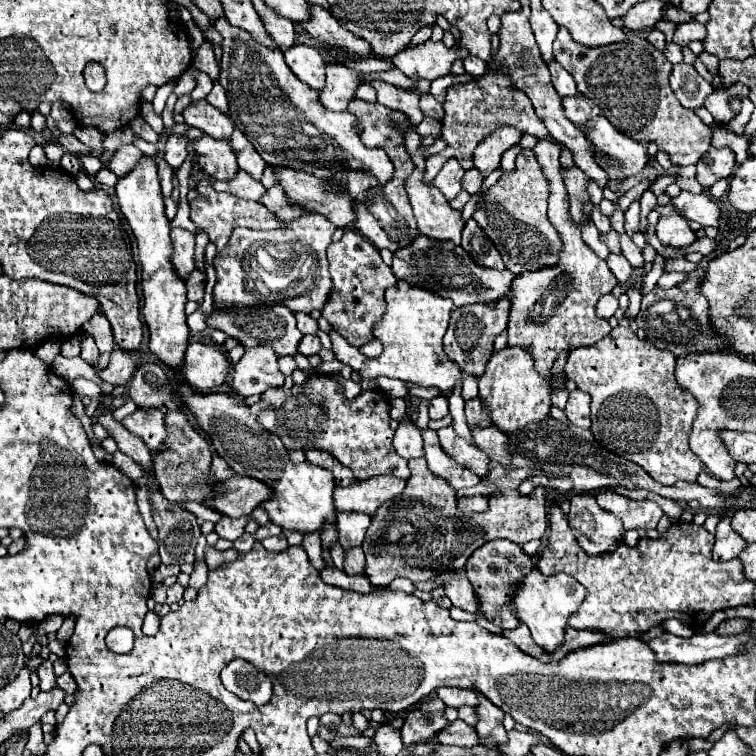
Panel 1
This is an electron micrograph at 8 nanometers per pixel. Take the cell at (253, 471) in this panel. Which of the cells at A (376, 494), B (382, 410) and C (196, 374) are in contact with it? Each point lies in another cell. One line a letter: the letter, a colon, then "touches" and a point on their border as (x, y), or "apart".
A: touches (332, 500)
B: touches (269, 430)
C: touches (189, 384)

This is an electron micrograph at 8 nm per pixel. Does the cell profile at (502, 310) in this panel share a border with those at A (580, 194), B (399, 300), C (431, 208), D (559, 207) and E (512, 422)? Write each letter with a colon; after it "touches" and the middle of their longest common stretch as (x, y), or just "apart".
A: apart
B: touches (443, 345)
C: apart
D: touches (508, 314)
E: touches (485, 366)

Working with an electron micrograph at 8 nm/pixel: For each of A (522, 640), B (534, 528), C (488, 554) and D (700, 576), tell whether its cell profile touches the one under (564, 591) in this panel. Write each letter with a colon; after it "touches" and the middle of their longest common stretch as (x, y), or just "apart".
A: touches (528, 630)
B: apart
C: touches (512, 595)
D: touches (574, 578)

